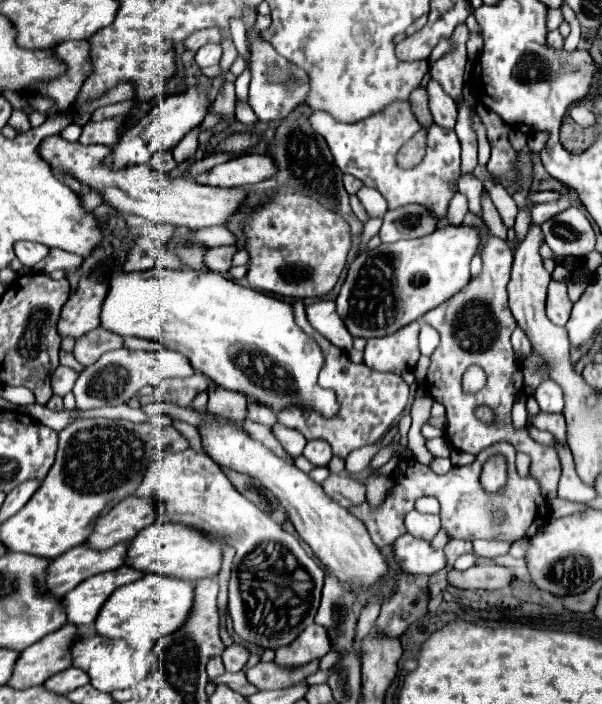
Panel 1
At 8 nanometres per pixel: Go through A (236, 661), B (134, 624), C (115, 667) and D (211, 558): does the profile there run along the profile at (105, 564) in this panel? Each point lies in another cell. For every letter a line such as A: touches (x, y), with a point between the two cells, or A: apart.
A: apart
B: apart
C: apart
D: touches (126, 552)

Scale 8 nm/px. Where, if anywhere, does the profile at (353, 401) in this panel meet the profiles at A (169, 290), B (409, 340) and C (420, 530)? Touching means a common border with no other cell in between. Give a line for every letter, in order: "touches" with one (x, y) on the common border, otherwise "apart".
A: touches (318, 374)
B: touches (380, 370)
C: apart

